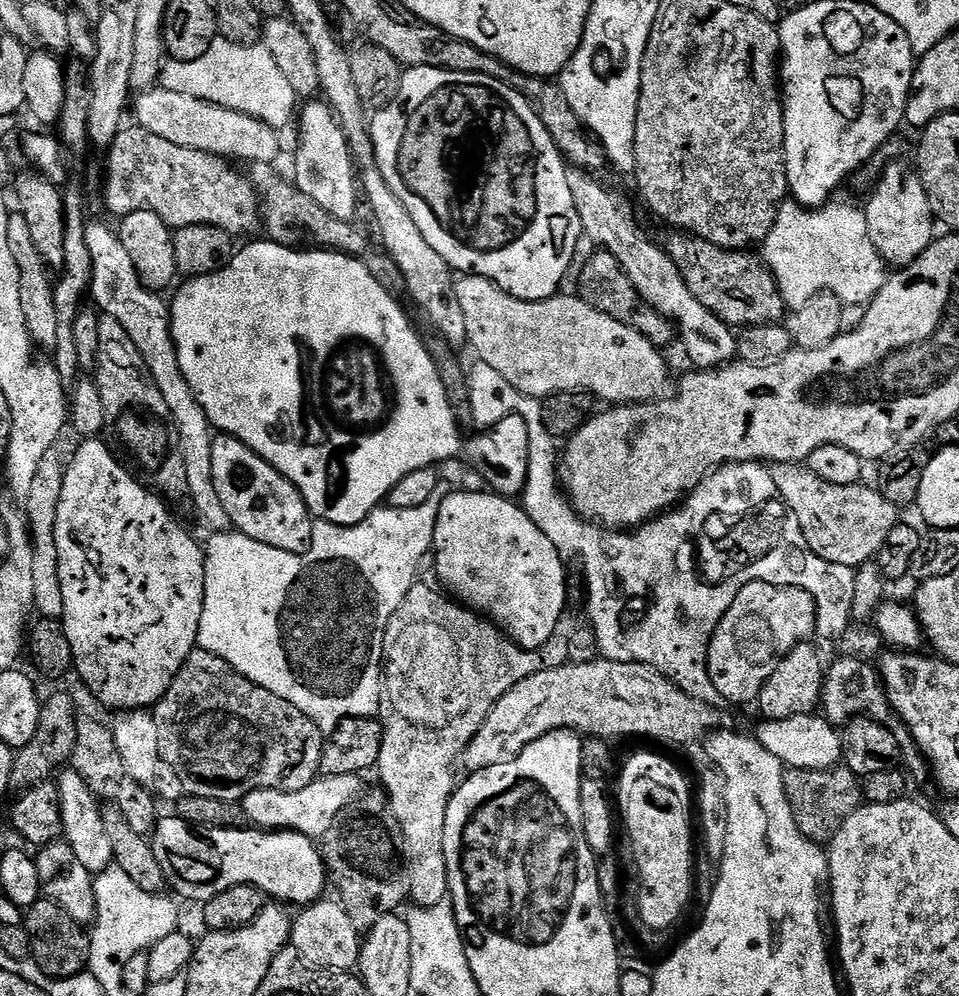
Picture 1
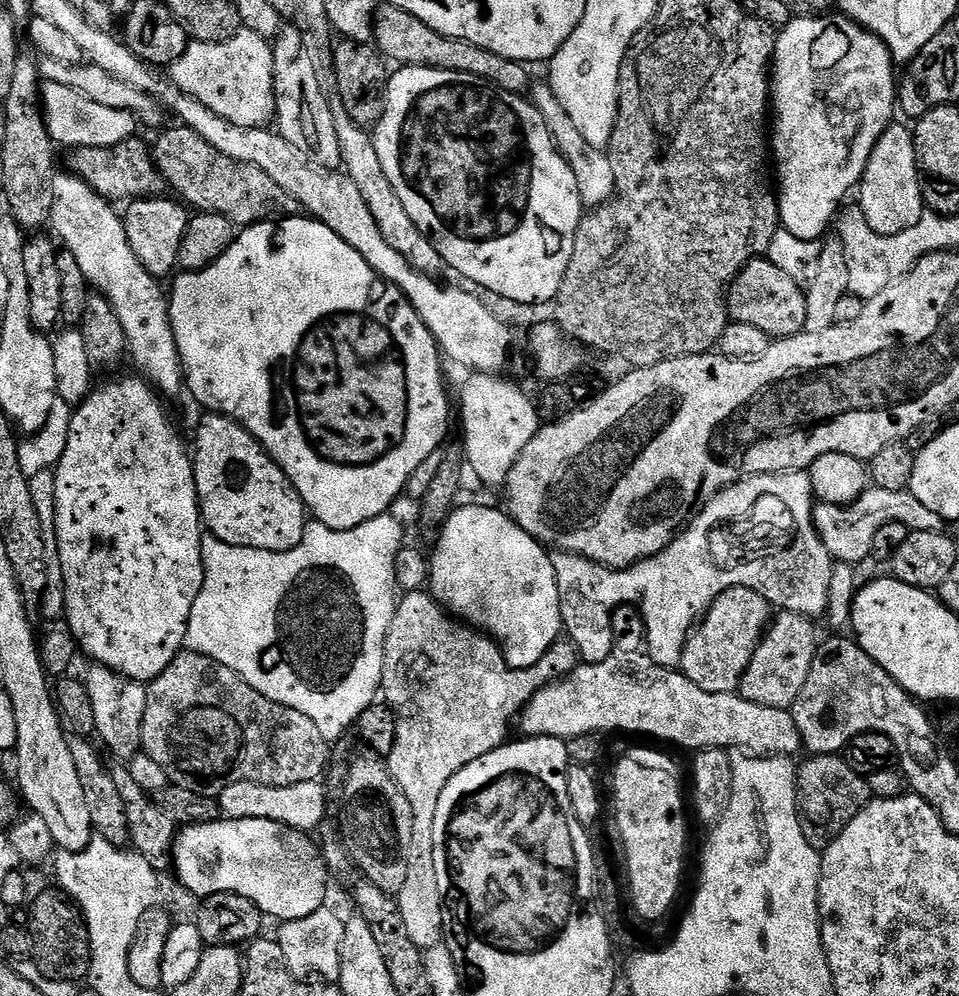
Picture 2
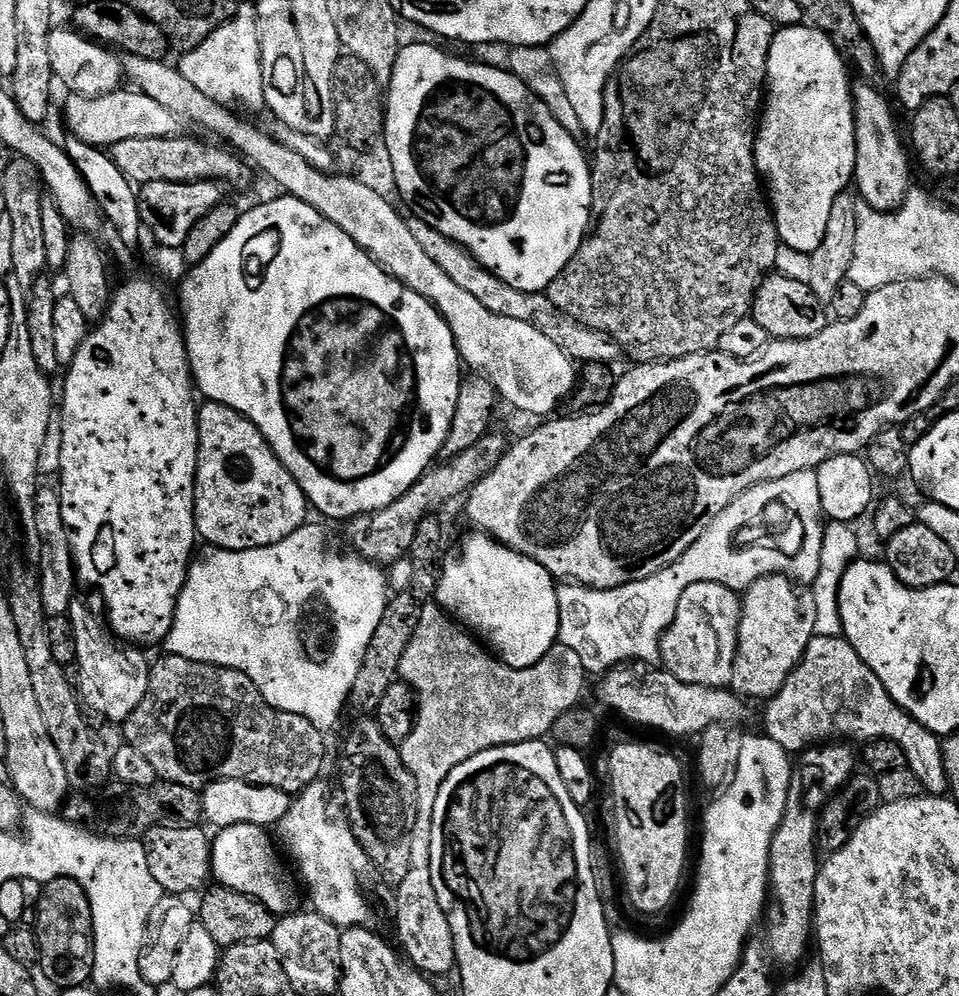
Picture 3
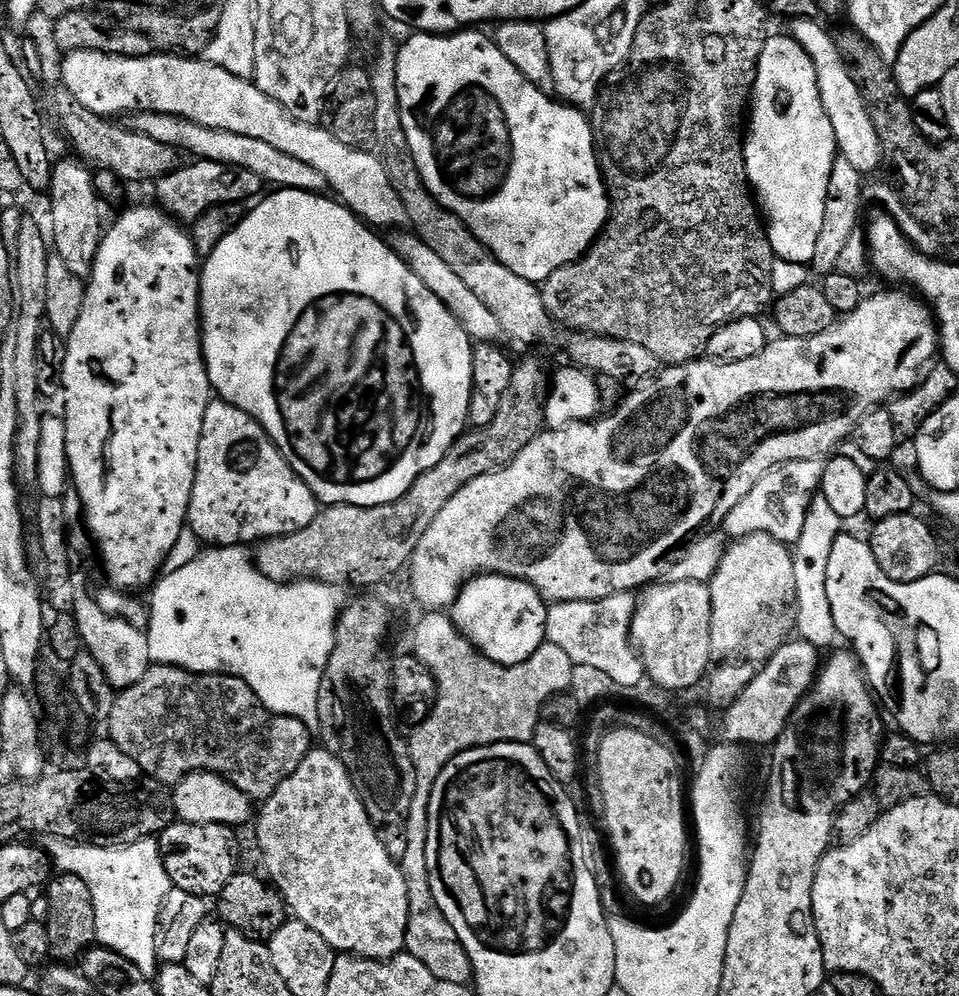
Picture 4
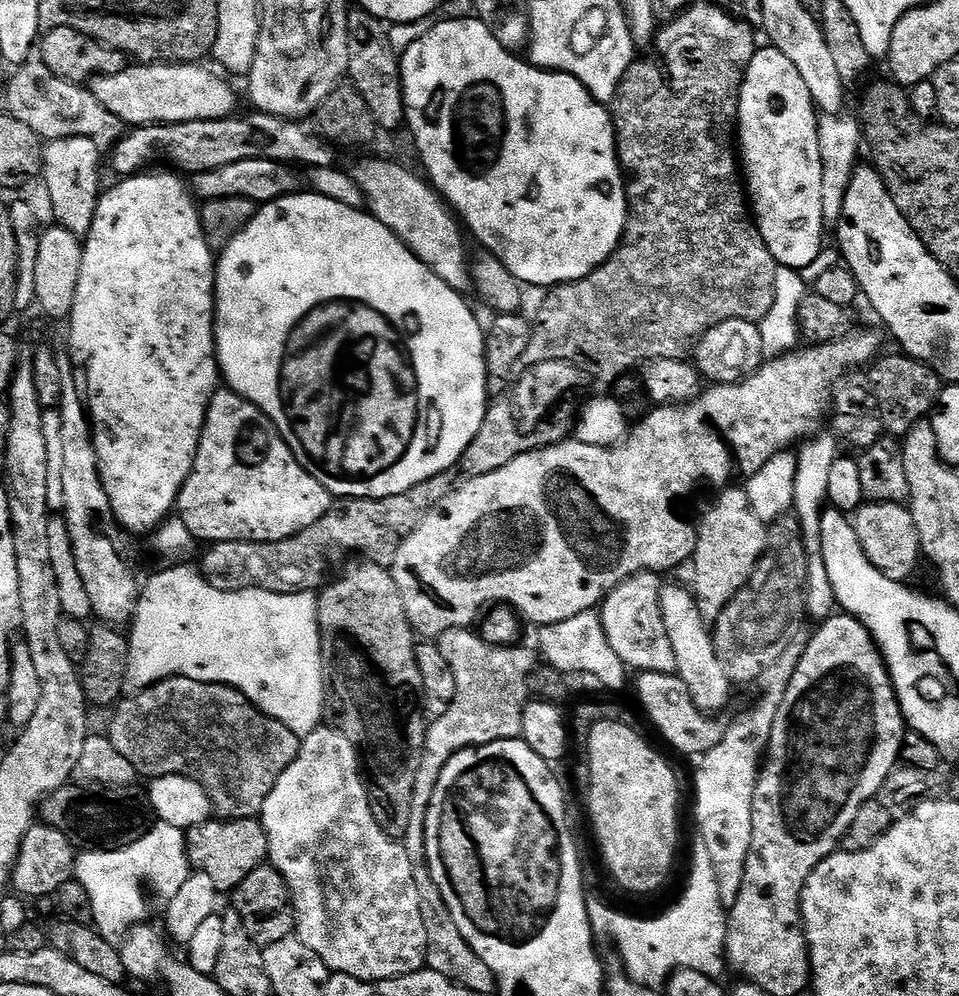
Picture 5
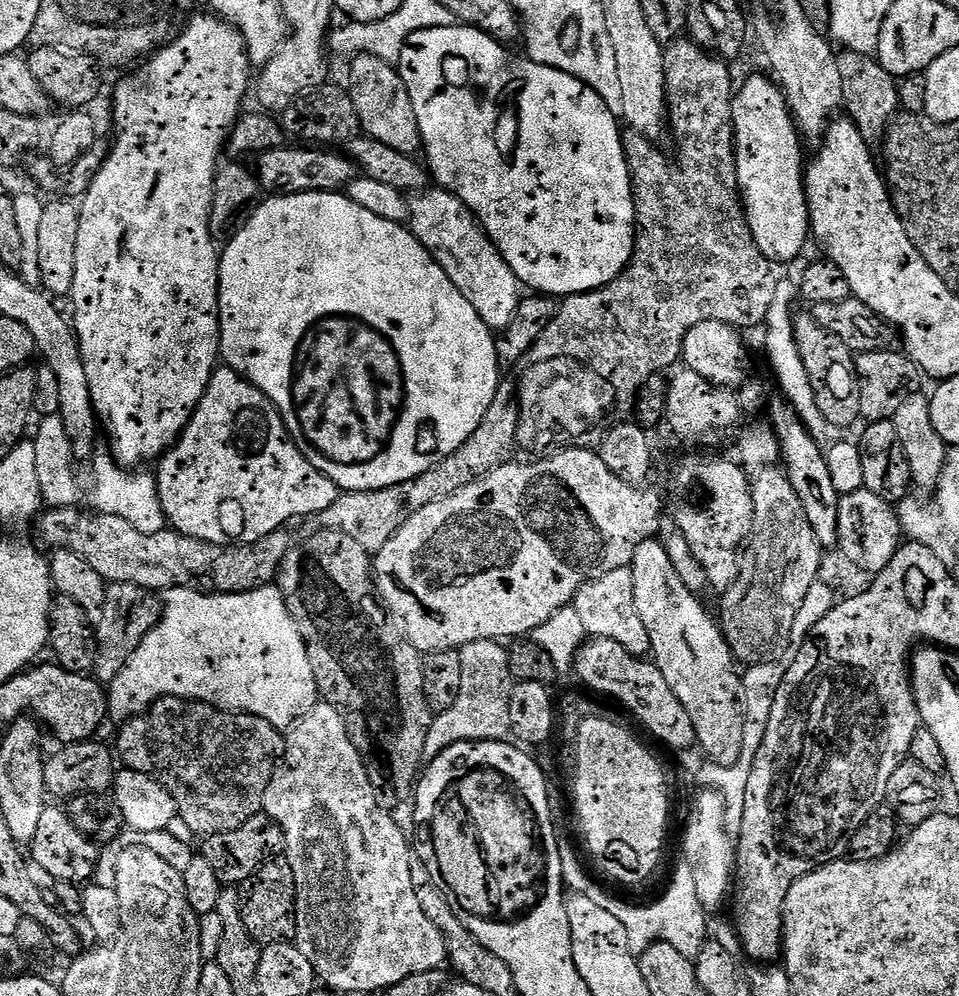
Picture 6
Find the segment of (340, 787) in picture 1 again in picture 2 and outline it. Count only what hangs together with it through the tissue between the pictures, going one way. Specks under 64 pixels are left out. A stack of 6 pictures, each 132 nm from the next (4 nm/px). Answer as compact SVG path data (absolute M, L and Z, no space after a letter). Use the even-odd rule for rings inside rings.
M311 780L294 786L262 786L258 782L234 782L219 794L220 811L230 820L269 820L311 833L326 819L323 783Z

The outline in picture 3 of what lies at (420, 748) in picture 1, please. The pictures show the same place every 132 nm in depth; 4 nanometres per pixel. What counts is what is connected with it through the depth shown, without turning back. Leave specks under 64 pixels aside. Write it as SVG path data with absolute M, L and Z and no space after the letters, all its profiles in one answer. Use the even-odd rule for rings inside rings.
M429 602L422 610L421 622L402 655L399 679L412 687L418 707L416 724L412 727L410 738L399 745L399 750L402 762L410 770L410 774L414 774L414 782L418 786L416 810L419 827L424 830L431 829L438 790L455 768L491 748L547 737L557 718L581 703L580 695L584 692L586 673L582 658L578 658L574 650L562 643L557 643L534 666L511 668L493 655L483 643L475 639L472 641L471 638L473 639L439 604ZM413 843L410 874L406 874L402 883L395 885L394 892L396 892L396 932L400 935L399 947L407 963L429 978L444 976L448 971L453 971L456 968L454 934L450 930L448 915L444 913L442 906L438 906L438 894L434 894L428 843Z

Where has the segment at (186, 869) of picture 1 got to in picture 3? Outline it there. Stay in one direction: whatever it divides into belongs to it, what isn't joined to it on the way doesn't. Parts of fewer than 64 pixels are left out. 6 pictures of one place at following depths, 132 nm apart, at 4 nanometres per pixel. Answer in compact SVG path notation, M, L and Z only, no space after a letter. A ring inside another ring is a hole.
M235 824L219 829L215 835L212 840L212 875L223 887L238 890L262 902L262 906L266 906L266 910L270 910L278 918L297 911L299 904L296 903L300 900L299 894L296 893L297 881L289 865L280 864L281 853L278 851L277 841L268 837L269 829Z

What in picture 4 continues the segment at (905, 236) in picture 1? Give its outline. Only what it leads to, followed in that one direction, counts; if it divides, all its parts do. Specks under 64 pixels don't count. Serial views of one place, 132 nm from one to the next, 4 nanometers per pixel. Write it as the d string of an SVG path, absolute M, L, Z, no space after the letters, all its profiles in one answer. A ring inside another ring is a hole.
M793 20L790 24L790 35L802 46L802 50L806 50L810 62L814 62L814 70L818 74L818 90L834 126L839 155L846 162L850 162L854 170L869 174L879 164L885 163L882 142L878 138L878 130L874 130L874 122L862 98L862 90L858 90L854 78L850 78L848 63L838 50L833 33L828 33L822 25L823 23L814 20Z

